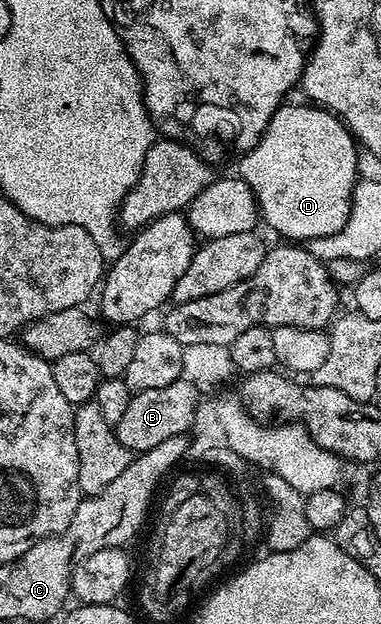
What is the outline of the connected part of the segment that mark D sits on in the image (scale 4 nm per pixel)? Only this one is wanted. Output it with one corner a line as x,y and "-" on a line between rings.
311,103
291,104
280,105
263,132
263,138
238,158
238,176
251,188
258,216
261,221
263,217
262,224
266,228
277,231
280,238
288,242
306,243
333,235
345,227
351,214
351,196
360,176
360,150
351,130
331,110

